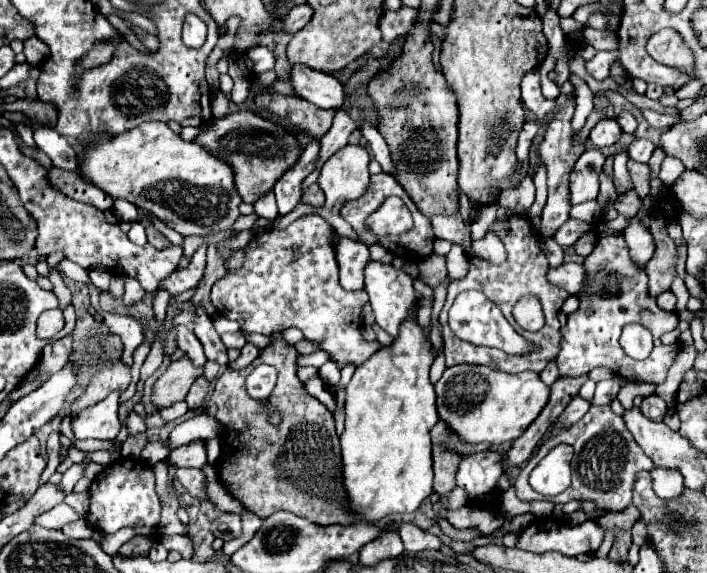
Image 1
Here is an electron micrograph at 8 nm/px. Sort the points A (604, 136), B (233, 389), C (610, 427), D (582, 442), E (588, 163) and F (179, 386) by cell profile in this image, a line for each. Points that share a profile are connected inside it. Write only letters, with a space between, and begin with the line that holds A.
A
B
C D
E
F

